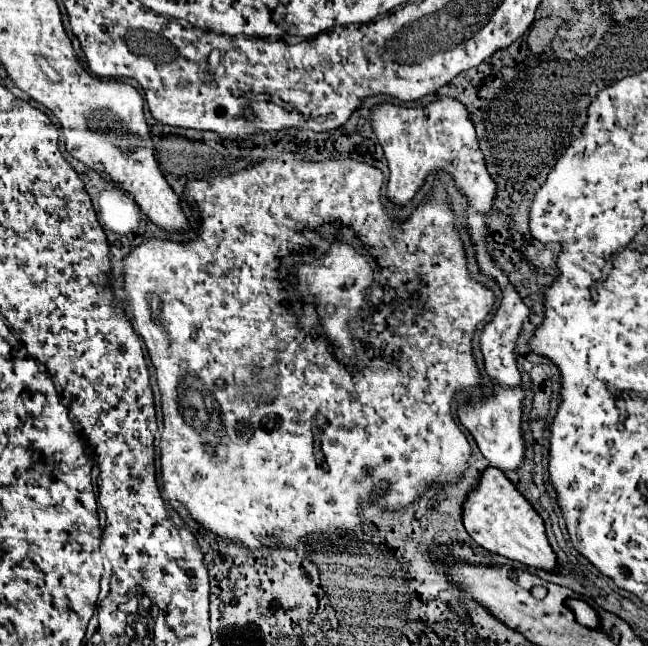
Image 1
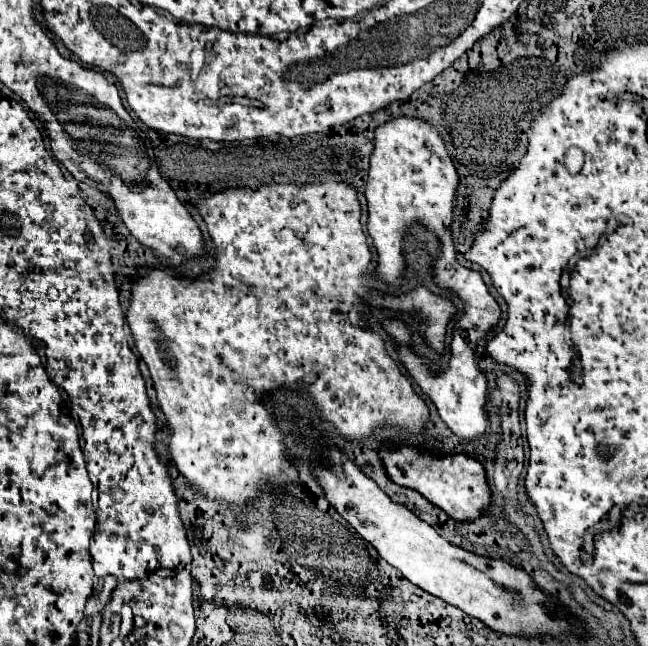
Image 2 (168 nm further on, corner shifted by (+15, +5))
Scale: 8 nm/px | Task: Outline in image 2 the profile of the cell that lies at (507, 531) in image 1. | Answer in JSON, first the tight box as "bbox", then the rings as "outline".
{"bbox":[380,446,490,522],"outline":[[[382,446],[380,454],[388,476],[392,476],[396,484],[420,490],[424,498],[428,498],[456,522],[474,522],[490,506],[490,486],[486,480],[486,470],[478,460],[466,454],[434,458],[428,452],[420,452],[418,448],[412,446],[398,450]]]}

